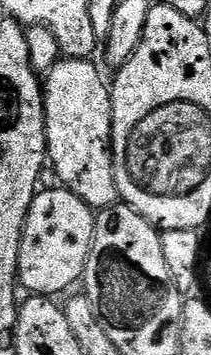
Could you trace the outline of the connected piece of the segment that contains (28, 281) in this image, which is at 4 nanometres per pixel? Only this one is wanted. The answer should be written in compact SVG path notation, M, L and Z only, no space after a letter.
M67 188L57 190L38 189L31 204L31 212L27 212L27 224L23 228L23 248L19 248L19 272L17 281L22 291L33 296L58 296L64 290L72 291L73 285L80 283L85 277L87 260L91 256L91 244L95 236L97 215L92 206L88 206L79 196L75 196Z

